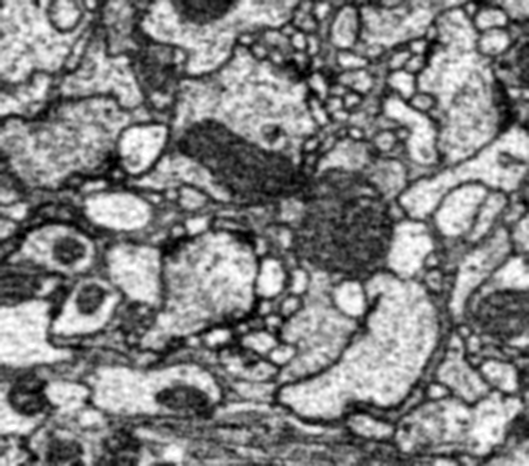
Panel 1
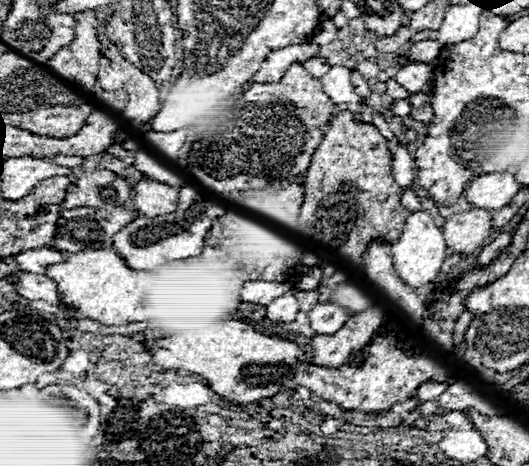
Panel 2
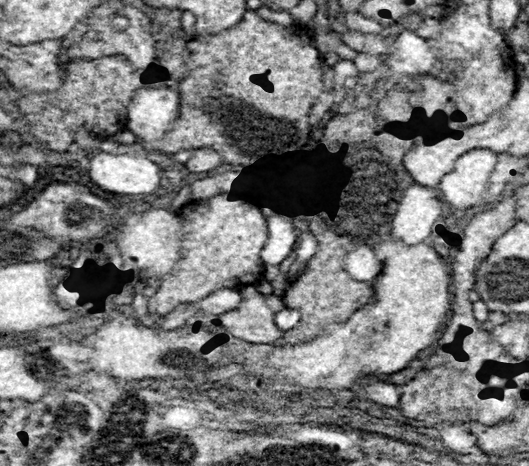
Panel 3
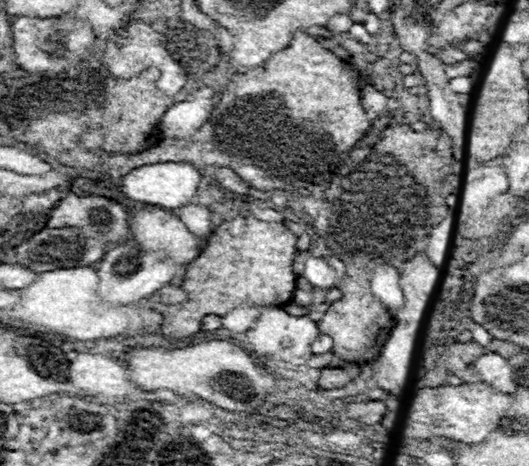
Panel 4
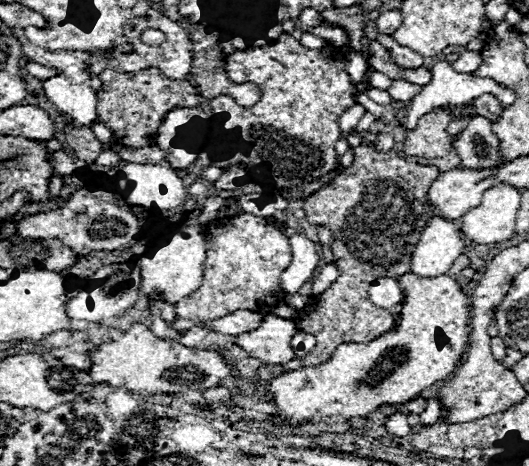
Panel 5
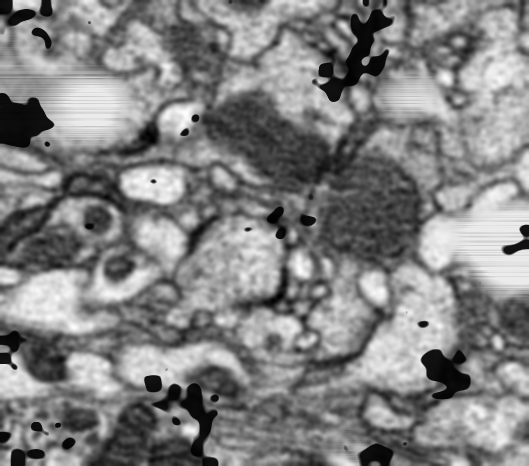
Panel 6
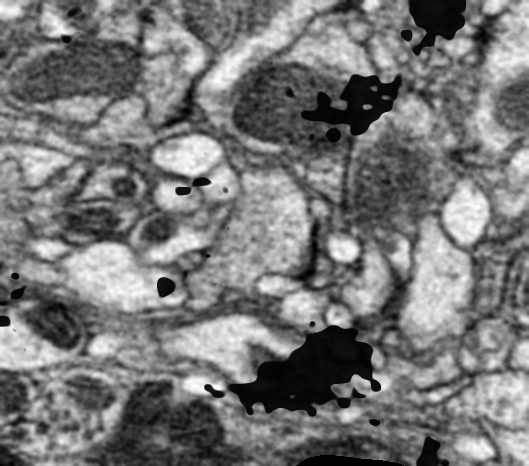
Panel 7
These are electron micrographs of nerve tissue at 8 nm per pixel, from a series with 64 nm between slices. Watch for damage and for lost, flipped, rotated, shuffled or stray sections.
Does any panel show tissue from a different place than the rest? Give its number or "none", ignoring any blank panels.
none

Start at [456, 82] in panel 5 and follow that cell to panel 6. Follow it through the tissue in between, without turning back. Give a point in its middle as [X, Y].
[446, 76]

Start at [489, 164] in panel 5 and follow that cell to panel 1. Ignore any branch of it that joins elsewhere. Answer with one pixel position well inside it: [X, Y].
[421, 147]

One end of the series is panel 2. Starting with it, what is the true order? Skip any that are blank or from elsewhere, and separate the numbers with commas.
2, 7, 4, 6, 1, 3, 5

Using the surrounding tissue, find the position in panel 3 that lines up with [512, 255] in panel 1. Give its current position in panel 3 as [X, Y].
[520, 221]

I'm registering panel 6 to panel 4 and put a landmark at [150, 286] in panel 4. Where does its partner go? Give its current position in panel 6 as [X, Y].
[143, 283]

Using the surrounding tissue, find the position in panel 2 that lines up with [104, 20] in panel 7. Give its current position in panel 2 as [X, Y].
[63, 55]

